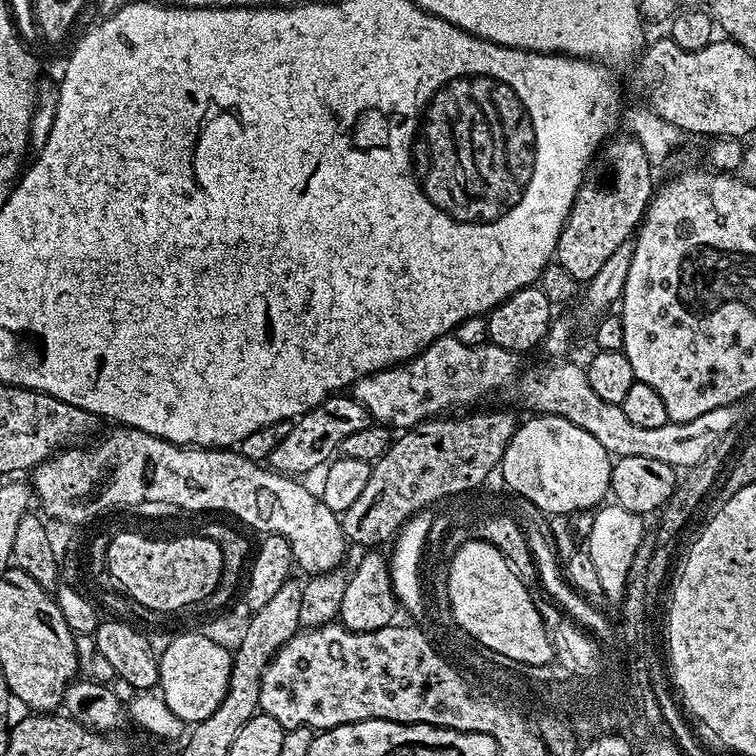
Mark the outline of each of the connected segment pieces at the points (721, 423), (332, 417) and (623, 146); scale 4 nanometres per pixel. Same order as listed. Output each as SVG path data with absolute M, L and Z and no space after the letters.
M552 362L549 368L528 368L516 384L520 400L532 414L561 416L574 426L582 426L586 434L594 434L608 455L613 458L633 456L634 458L655 458L657 462L666 462L671 468L686 470L690 465L700 462L710 449L723 439L742 418L741 405L715 407L690 422L662 426L637 426L630 422L619 404L602 402L588 381L588 373L583 367L568 362Z
M350 394L328 396L322 403L316 404L314 410L296 417L291 421L292 429L286 438L274 447L266 464L273 472L281 472L284 476L303 477L303 472L312 472L316 467L327 465L340 447L340 443L350 434L358 434L358 430L366 430L370 417L366 409Z
M617 135L603 145L598 156L601 164L596 162L591 165L586 176L587 183L576 195L572 213L568 215L568 221L556 243L555 263L560 264L562 270L574 274L574 278L581 282L594 278L598 270L609 261L610 254L622 242L633 239L654 195L653 161L648 159L646 150L635 136L623 135Z

